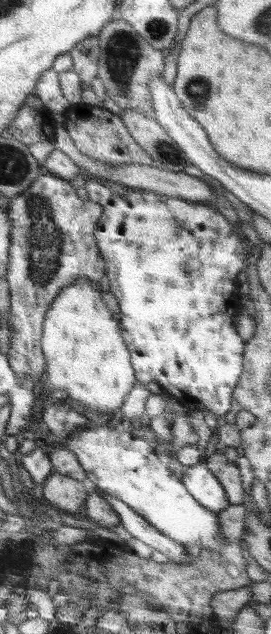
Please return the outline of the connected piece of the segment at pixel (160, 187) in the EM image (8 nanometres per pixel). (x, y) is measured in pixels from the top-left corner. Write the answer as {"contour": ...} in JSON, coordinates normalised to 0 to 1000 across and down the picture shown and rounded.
{"contour":[[[244,197],[210,200],[203,229],[214,235],[244,238],[244,241],[251,241],[251,244],[288,257],[295,265],[314,267],[332,271],[332,274],[362,276],[432,289],[450,289],[487,298],[531,298],[539,301],[561,301],[624,311],[672,312],[686,317],[775,319],[775,315],[790,315],[790,301],[782,301],[782,295],[764,292],[745,282],[694,276],[672,267],[635,267],[631,263],[517,257],[458,259],[458,262],[391,262],[384,256],[354,256],[347,249],[317,246],[317,243],[288,233]]]}

